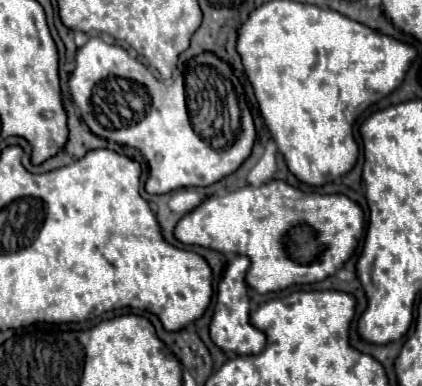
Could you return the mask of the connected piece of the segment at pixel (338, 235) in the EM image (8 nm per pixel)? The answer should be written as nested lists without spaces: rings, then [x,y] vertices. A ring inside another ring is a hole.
[[[272,180],[262,186],[244,186],[242,190],[228,192],[226,196],[212,196],[204,200],[196,210],[188,212],[174,230],[174,236],[184,244],[204,246],[218,252],[244,254],[252,260],[246,274],[246,282],[252,290],[266,294],[284,290],[294,284],[320,282],[344,266],[354,254],[358,240],[364,232],[364,210],[360,204],[344,194],[318,194],[302,192],[284,180]],[[306,222],[318,232],[318,240],[324,246],[320,260],[312,264],[296,264],[288,258],[282,238],[294,226]]]

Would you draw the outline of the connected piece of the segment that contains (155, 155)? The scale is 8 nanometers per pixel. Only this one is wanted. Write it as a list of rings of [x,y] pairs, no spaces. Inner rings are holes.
[[[92,36],[76,54],[76,68],[68,80],[70,94],[74,104],[80,108],[82,120],[88,128],[106,140],[116,144],[126,144],[138,148],[150,166],[150,176],[146,182],[146,192],[150,194],[166,194],[178,188],[188,186],[210,186],[224,176],[236,172],[240,164],[250,156],[256,128],[252,112],[244,98],[244,88],[240,80],[234,76],[234,70],[228,62],[216,58],[216,54],[198,54],[188,62],[188,76],[176,82],[158,80],[138,58],[130,56],[122,46],[108,44],[100,36]],[[146,96],[150,102],[146,108],[146,116],[140,120],[140,98]]]

